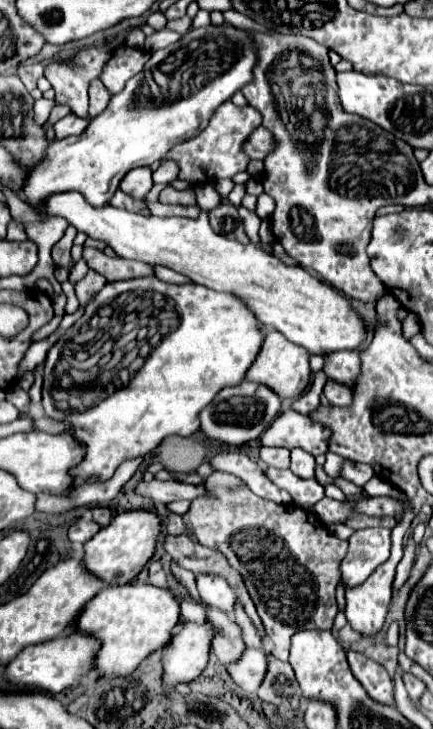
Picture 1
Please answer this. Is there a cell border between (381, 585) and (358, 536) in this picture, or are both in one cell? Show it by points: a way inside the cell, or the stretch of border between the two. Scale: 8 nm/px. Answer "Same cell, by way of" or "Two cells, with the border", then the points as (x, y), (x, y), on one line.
Two cells, with the border (347, 590), (351, 590), (353, 587), (358, 587), (361, 583), (364, 583), (369, 578), (369, 575), (389, 558), (391, 530)

